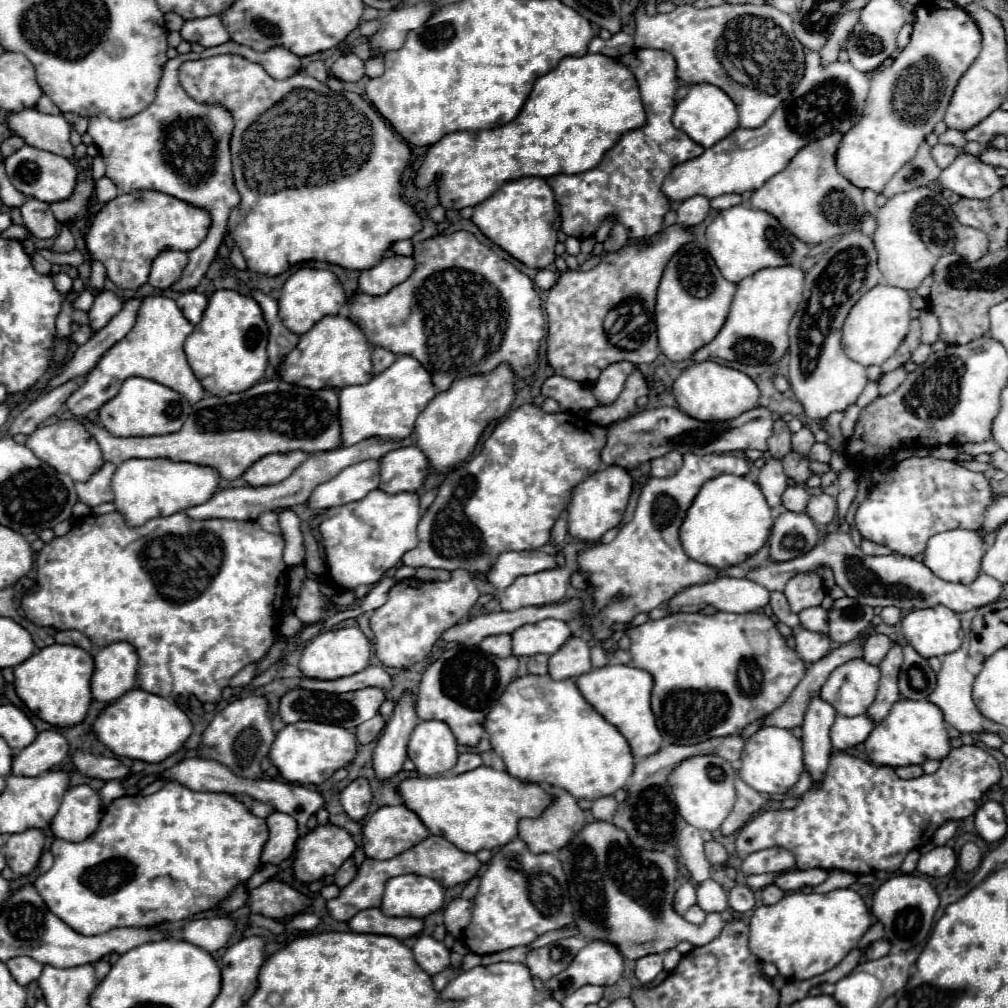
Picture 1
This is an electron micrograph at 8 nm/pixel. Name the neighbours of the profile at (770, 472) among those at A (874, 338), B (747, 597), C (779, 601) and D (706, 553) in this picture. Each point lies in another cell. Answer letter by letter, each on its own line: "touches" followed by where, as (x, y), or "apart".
A: apart
B: apart
C: apart
D: touches (763, 494)

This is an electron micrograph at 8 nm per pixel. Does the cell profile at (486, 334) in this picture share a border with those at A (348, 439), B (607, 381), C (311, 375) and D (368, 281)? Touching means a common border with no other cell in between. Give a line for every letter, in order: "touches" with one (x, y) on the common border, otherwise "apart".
A: touches (423, 367)
B: apart
C: touches (360, 329)
D: touches (394, 285)

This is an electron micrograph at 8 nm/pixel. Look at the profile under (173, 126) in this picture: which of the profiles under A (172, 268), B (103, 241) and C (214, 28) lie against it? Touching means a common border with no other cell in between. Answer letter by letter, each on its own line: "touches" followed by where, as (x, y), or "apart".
A: touches (181, 272)
B: touches (183, 201)
C: touches (217, 45)

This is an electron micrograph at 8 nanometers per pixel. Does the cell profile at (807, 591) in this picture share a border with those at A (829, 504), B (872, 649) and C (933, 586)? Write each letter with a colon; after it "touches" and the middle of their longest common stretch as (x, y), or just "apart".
A: apart
B: apart
C: touches (799, 573)

